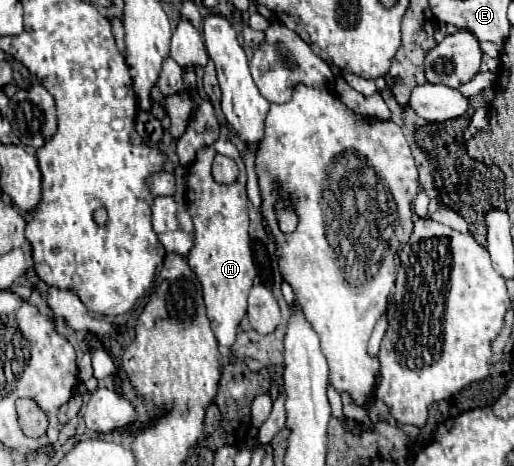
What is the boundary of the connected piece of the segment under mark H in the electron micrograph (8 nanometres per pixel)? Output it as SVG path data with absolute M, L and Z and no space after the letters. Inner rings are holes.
M222 129L220 139L212 147L198 151L196 161L188 167L188 191L192 193L186 199L188 213L194 223L194 247L190 249L186 261L202 283L202 293L208 309L208 317L214 329L214 335L220 345L230 347L236 341L236 329L246 315L246 299L256 277L256 267L250 251L248 237L248 197L246 197L246 171L240 157L240 151L230 141L228 131ZM222 153L232 157L240 169L238 183L222 185L212 177L214 155Z

